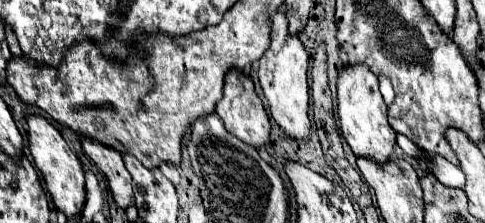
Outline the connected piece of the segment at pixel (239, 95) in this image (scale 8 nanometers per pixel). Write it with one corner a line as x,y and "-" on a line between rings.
232,68
228,74
226,74
226,80
224,80
224,96
222,100
216,104
216,114
222,118
226,130
232,130
234,136
238,136
242,142
254,146
254,148
260,148
268,142
268,136
270,136
270,118
258,98
258,94
254,92
254,84
252,84
252,78
246,76
244,72
240,72
238,68

